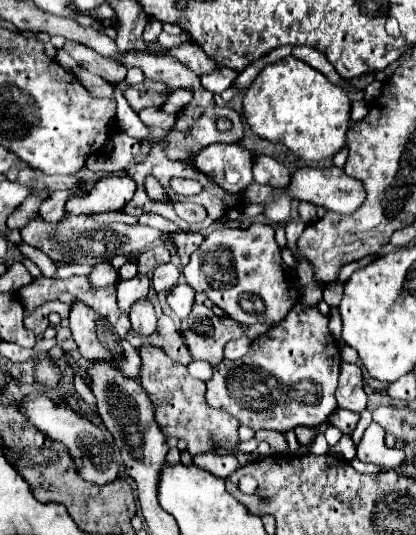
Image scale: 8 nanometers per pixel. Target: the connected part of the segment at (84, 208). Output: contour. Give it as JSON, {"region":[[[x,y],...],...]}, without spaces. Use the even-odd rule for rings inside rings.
{"region":[[[109,176],[99,180],[85,198],[81,196],[69,198],[65,204],[65,210],[75,216],[91,214],[91,212],[121,212],[123,206],[135,194],[135,190],[137,190],[137,184],[133,178]]]}

